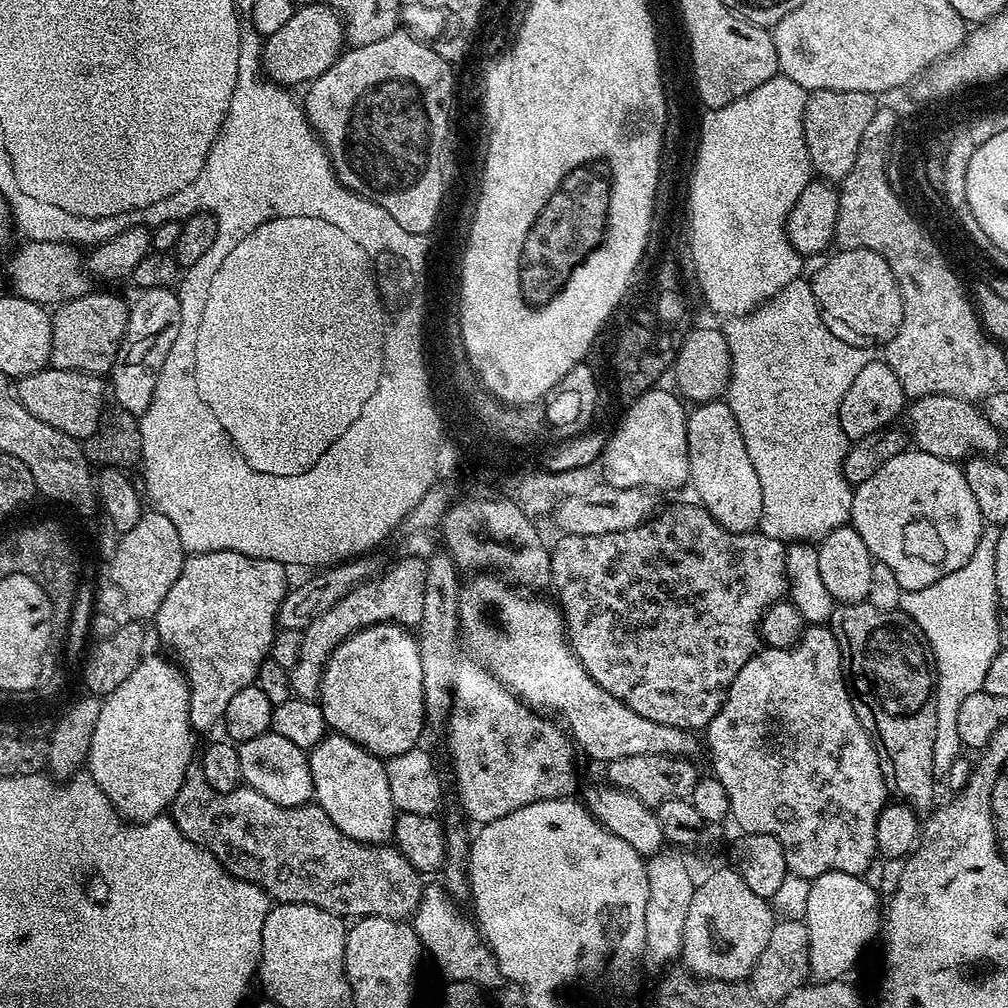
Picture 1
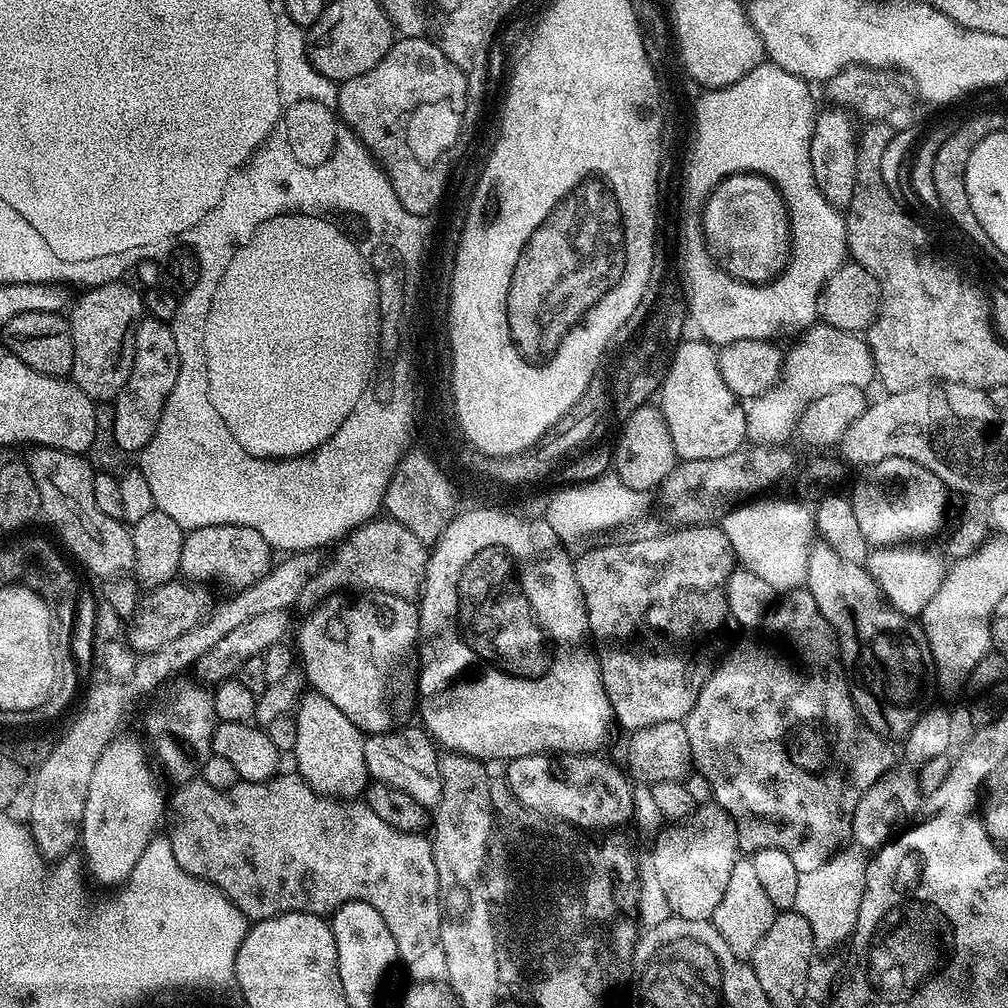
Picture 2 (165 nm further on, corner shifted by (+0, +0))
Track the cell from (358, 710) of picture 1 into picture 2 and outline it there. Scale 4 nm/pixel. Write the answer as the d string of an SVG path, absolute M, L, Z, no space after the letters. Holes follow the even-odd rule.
M365 592L363 594L337 594L328 597L319 608L313 609L307 616L308 621L300 628L300 648L298 646L298 660L302 665L302 671L306 677L307 683L317 692L321 692L354 726L358 726L360 731L365 734L374 732L391 732L397 726L403 725L408 715L413 715L414 701L418 696L418 672L414 667L414 657L418 652L418 641L420 639L420 609L411 600L403 600L397 596L391 596L385 592Z

